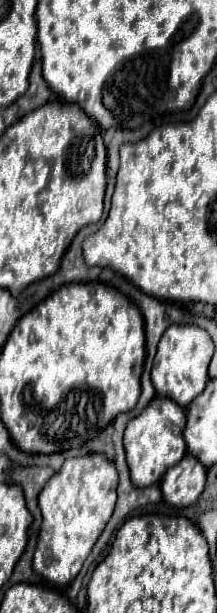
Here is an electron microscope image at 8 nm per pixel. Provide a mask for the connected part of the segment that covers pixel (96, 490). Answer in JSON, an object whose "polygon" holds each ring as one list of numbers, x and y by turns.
{"polygon":[[90,453,64,461,62,469,54,473,38,495,42,525,32,563,32,569,38,575,58,587,68,587,74,581,114,511,116,485,118,473,114,463,102,453]]}

